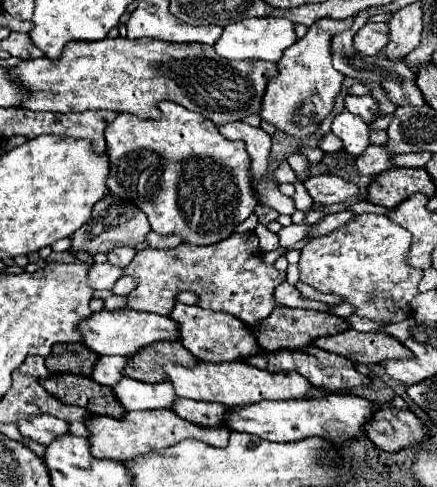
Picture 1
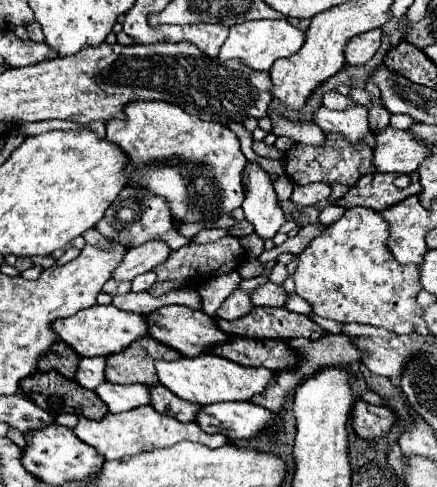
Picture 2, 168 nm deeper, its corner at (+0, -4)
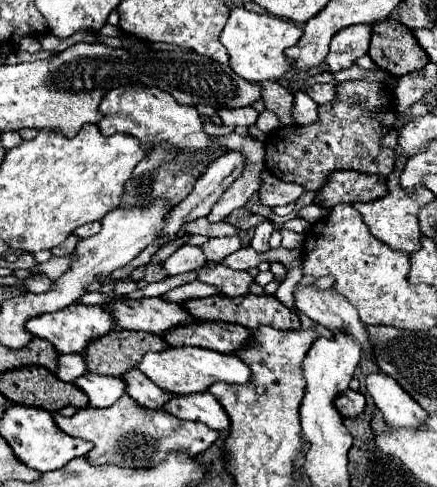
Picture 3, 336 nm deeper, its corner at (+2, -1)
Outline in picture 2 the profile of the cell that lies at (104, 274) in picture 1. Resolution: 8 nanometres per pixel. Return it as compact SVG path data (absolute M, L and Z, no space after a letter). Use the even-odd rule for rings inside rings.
M147 241L139 247L131 247L123 261L119 263L119 267L115 267L115 271L111 273L111 279L115 281L131 281L141 273L151 271L151 267L163 263L167 259L167 255L171 253L171 249L167 247L167 243L163 241Z

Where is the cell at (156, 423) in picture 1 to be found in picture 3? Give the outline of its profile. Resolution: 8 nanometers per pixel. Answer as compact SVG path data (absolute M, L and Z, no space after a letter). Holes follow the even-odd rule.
M127 394L121 396L109 408L79 408L71 418L61 416L59 412L53 412L53 420L55 420L55 424L59 424L59 428L65 434L93 442L93 448L85 454L85 458L89 460L89 464L97 464L97 466L117 464L117 466L125 466L125 468L153 468L169 452L197 456L219 438L217 430L211 430L209 426L205 426L201 422L185 422L165 410L149 410L145 406L139 406ZM129 434L137 434L151 444L149 446L131 446L127 442Z

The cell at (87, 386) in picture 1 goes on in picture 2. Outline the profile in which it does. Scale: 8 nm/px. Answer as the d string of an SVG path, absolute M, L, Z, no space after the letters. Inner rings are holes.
M35 371L21 381L21 389L35 405L45 409L53 417L75 413L99 421L107 415L107 405L99 399L99 395L87 391L85 387L79 387L79 383L75 383L73 379L65 379L57 371Z

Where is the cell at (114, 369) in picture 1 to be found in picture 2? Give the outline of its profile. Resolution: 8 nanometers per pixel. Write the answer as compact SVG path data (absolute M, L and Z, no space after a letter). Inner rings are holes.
M83 357L79 361L79 371L75 373L75 381L87 389L99 387L105 381L105 359L103 357Z

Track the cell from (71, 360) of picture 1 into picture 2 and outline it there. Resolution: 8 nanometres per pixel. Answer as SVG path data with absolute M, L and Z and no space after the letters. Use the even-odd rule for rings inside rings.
M63 341L55 343L47 355L43 355L39 359L39 371L51 371L55 369L57 373L61 373L67 379L73 379L75 371L79 369L79 353L73 351L69 345L65 345Z

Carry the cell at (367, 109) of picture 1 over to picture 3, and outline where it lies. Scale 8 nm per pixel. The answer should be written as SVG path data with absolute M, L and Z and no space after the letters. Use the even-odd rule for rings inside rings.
M313 84L307 88L307 94L317 102L317 104L327 104L335 98L335 86L333 84Z

